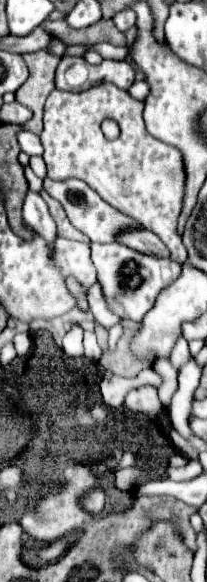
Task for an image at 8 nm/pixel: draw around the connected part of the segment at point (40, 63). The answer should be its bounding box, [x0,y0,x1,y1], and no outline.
[16,51,60,133]

